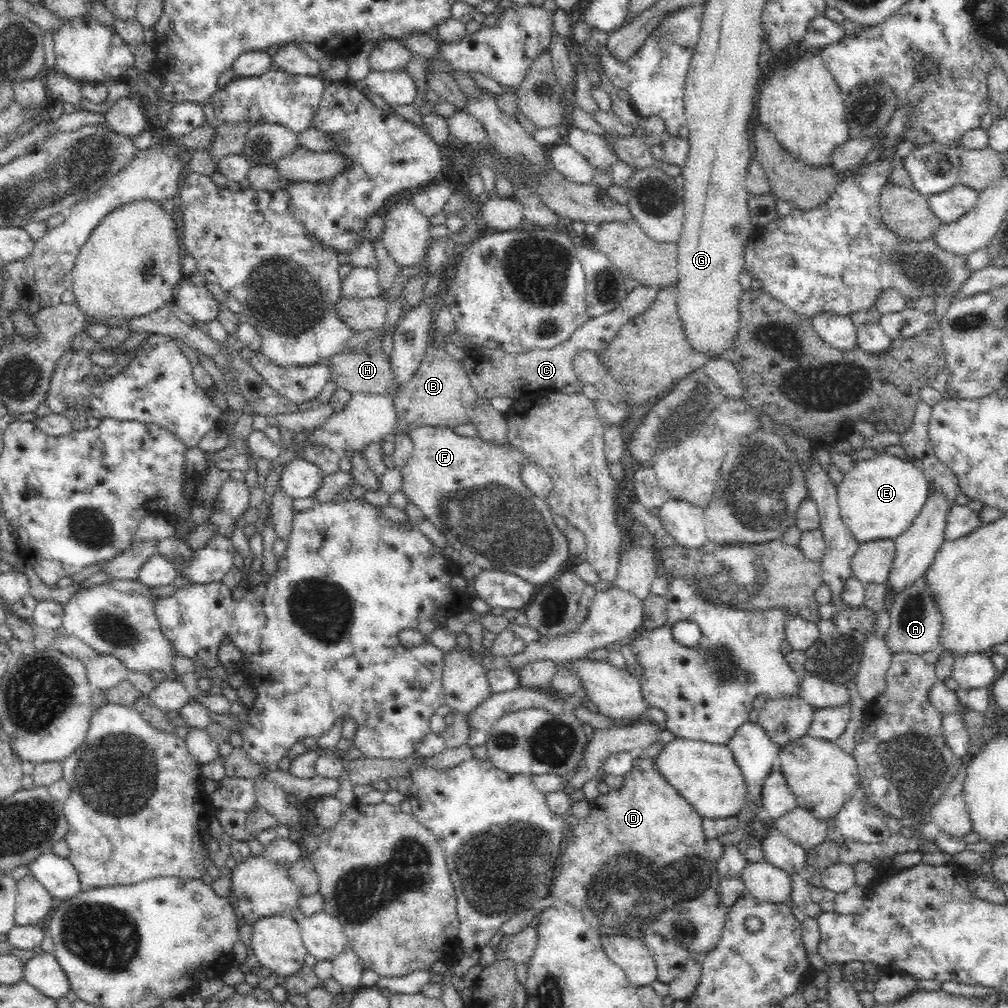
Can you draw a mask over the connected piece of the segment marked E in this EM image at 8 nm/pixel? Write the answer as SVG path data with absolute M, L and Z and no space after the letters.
M880 451L872 458L856 461L852 470L844 473L843 480L837 484L837 501L841 519L859 543L884 538L894 540L900 536L912 526L914 518L920 514L922 506L928 500L928 494L929 484L922 471L907 459L900 460L896 456L885 454L884 451Z

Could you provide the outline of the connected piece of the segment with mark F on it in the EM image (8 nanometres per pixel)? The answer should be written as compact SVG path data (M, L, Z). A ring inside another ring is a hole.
M419 426L411 430L409 436L413 441L413 451L408 462L400 468L401 491L408 502L416 504L420 512L445 535L448 544L460 554L461 561L477 564L486 570L516 574L537 588L563 572L571 560L568 537L556 527L546 501L524 485L521 471L529 461L522 449L510 442L498 445L478 436L461 436L452 428L442 426Z

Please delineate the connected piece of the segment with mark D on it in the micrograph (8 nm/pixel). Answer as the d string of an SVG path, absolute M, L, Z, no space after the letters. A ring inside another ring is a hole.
M637 758L632 760L632 768L623 775L623 783L619 790L611 790L607 794L600 793L594 798L590 806L590 814L582 818L577 826L572 826L566 840L566 850L559 855L556 861L555 881L549 894L556 903L570 903L583 915L584 920L597 932L598 935L610 937L613 935L625 935L629 938L640 939L647 935L658 934L678 947L683 947L688 952L708 953L718 946L725 925L728 909L721 904L719 897L719 881L716 862L711 861L706 852L707 838L703 832L703 818L700 817L692 806L678 794L666 779L655 769L654 758Z

